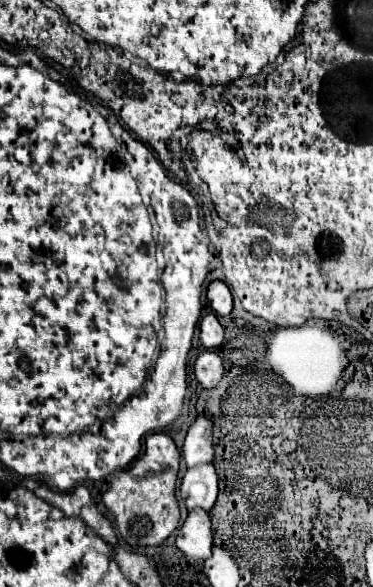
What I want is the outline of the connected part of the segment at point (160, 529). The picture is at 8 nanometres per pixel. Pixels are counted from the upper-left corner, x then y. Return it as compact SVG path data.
M151 434L145 440L145 454L127 470L113 476L103 502L115 516L119 536L129 546L155 546L179 526L179 502L175 498L175 480L179 472L181 454L167 434Z

